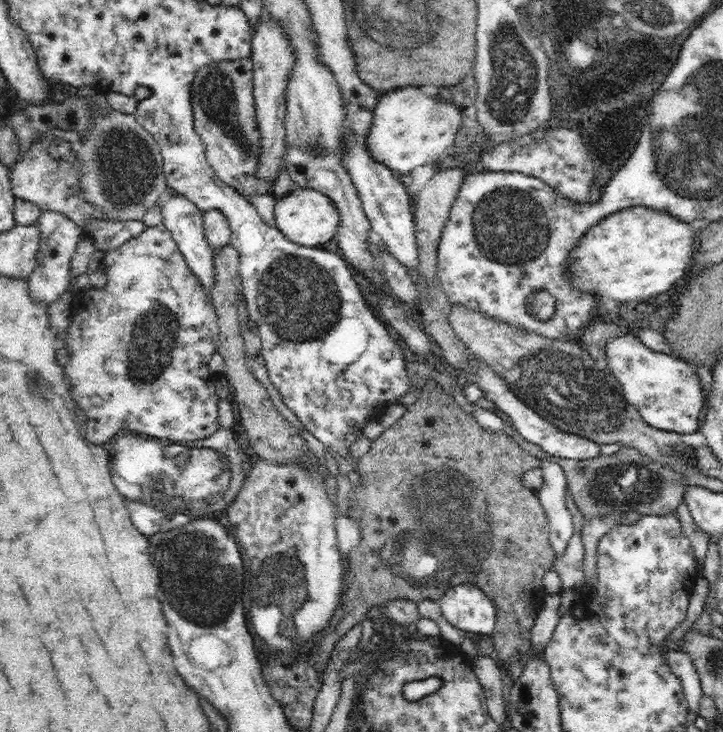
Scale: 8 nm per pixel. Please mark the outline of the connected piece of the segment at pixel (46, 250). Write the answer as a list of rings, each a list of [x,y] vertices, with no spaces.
[[[54,210],[41,211],[37,220],[38,230],[41,235],[40,247],[37,250],[37,266],[27,278],[28,294],[30,300],[36,305],[48,306],[54,302],[60,294],[69,289],[70,260],[76,252],[76,246],[83,235],[83,230],[72,222],[66,215],[58,214]]]

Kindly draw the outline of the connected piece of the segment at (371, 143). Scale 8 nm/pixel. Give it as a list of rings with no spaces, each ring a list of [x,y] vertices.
[[[405,86],[379,95],[379,102],[374,108],[374,117],[371,122],[370,132],[366,136],[366,149],[370,157],[378,163],[386,165],[390,170],[397,170],[400,174],[409,174],[416,166],[432,163],[437,164],[438,158],[444,152],[448,153],[448,146],[453,146],[454,138],[462,126],[459,108],[441,100],[437,95],[427,96],[420,92],[420,87]]]

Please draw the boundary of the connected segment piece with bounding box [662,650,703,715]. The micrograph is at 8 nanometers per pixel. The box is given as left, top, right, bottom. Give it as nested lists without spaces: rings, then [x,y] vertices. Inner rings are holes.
[[[669,650],[662,652],[662,659],[668,663],[672,673],[676,674],[676,677],[680,679],[689,709],[698,715],[703,690],[700,677],[696,669],[694,669],[694,663],[692,663],[690,655],[680,650]]]

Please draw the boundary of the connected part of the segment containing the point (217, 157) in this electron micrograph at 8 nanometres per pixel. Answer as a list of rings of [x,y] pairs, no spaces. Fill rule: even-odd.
[[[251,59],[220,60],[198,68],[190,94],[195,129],[217,177],[247,199],[256,193],[271,192],[270,183],[256,175],[260,164],[260,129],[256,123]]]

